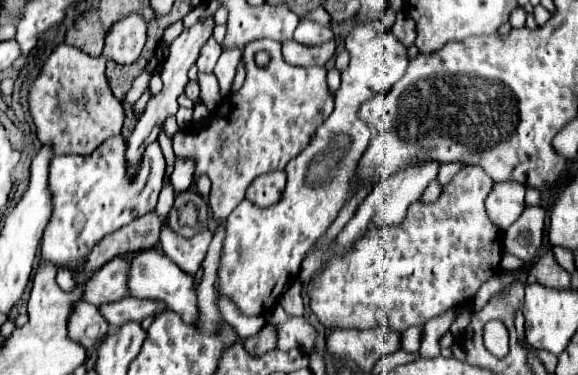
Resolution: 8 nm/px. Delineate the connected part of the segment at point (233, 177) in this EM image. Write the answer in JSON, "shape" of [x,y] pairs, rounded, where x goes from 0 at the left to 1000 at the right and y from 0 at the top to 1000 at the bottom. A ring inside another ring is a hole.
{"shape":[[[443,107],[439,117],[426,123],[420,155],[427,181],[426,213],[405,256],[394,256],[398,283],[394,288],[381,283],[377,299],[363,315],[360,341],[353,341],[346,352],[343,347],[325,352],[325,341],[318,341],[298,373],[301,411],[336,421],[339,427],[339,469],[356,464],[367,480],[363,544],[367,544],[367,565],[377,587],[391,587],[391,576],[405,560],[405,549],[412,549],[422,533],[422,512],[443,469],[474,459],[474,453],[491,453],[491,443],[509,416],[516,416],[516,405],[522,405],[522,395],[529,395],[543,347],[561,325],[561,315],[571,309],[571,299],[578,288],[578,261],[567,251],[567,235],[564,235],[564,181],[554,181],[554,176],[519,181],[519,176],[498,171],[488,149],[484,112]],[[448,136],[467,139],[471,160],[467,160],[464,181],[446,181],[441,171],[439,155]]]}

